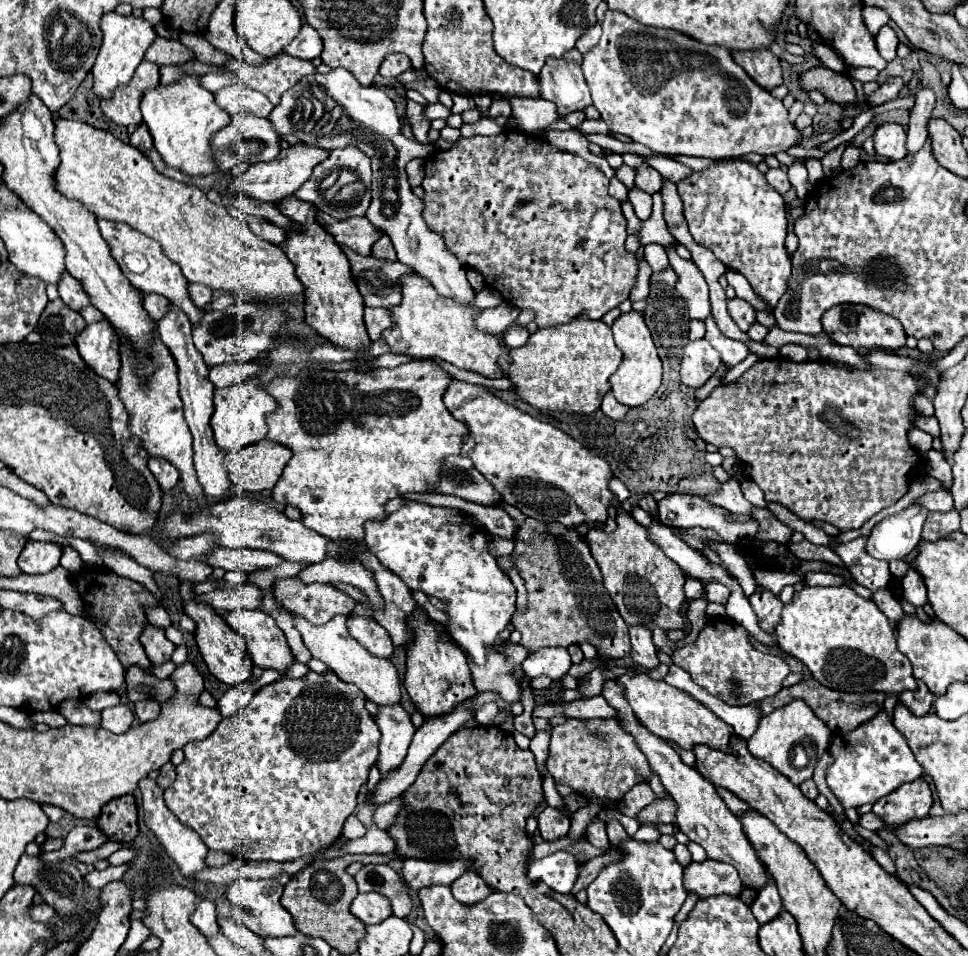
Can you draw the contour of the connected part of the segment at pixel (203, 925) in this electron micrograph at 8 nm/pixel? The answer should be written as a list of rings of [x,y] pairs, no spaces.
[[[200,899],[198,901],[198,909],[194,911],[194,915],[190,917],[190,921],[208,937],[218,935],[220,927],[216,923],[216,905],[210,899]]]

